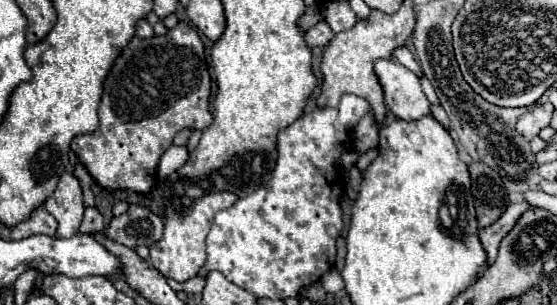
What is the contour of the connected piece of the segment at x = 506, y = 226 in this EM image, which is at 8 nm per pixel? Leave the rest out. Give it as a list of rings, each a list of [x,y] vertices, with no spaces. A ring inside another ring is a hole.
[[[528,202],[510,204],[510,206],[506,208],[506,214],[502,214],[502,218],[498,218],[498,222],[494,222],[492,226],[482,228],[482,230],[478,232],[480,242],[482,242],[482,248],[484,248],[486,258],[488,258],[488,260],[486,260],[488,266],[492,266],[492,258],[498,254],[498,244],[500,244],[500,240],[512,230],[514,222],[520,218],[522,210],[526,210],[526,208],[530,208]]]

